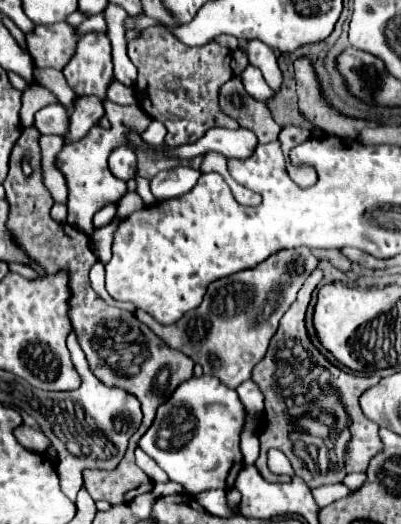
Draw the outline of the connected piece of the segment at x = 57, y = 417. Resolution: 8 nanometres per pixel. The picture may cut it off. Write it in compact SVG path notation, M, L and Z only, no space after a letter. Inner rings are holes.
M73 328L67 337L67 347L82 383L74 391L48 393L48 397L40 397L40 429L50 439L50 445L58 451L56 453L52 447L46 447L44 457L54 461L58 455L60 461L56 469L62 489L80 489L82 469L86 467L114 469L120 463L128 447L128 439L136 433L142 421L142 411L140 411L140 403L136 403L136 397L124 393L122 389L106 387L98 381L90 371ZM116 427L124 427L124 429L116 429Z

